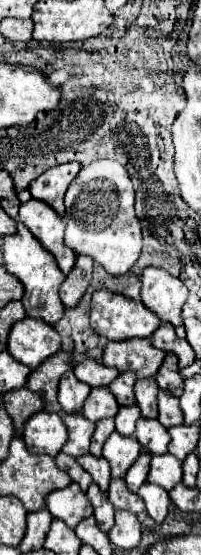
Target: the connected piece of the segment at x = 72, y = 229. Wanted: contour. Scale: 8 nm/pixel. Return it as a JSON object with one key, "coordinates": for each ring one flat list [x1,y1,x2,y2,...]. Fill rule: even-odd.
{"coordinates":[[94,160,78,172,66,192,66,246,92,256,110,274,126,274,138,260,142,232,134,214,134,186,120,162]]}

